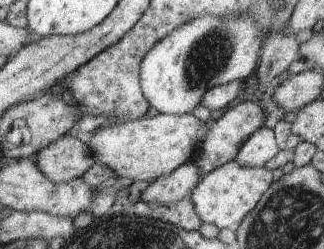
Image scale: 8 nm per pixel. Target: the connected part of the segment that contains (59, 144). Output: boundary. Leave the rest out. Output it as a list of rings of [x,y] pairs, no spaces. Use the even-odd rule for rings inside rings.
[[[64,135],[42,148],[35,164],[48,180],[62,184],[81,178],[95,163],[88,144],[80,138]]]

